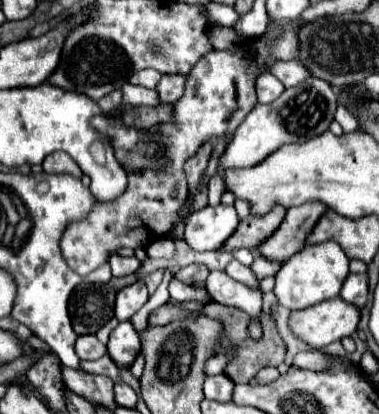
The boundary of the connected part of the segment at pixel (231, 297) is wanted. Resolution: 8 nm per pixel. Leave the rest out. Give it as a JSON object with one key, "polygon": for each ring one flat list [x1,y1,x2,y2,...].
{"polygon":[[210,271,206,279,208,293,222,305,240,307,250,315,250,337,258,339,262,335,262,323,258,323,258,311,262,311,262,293,250,289,222,271]]}

